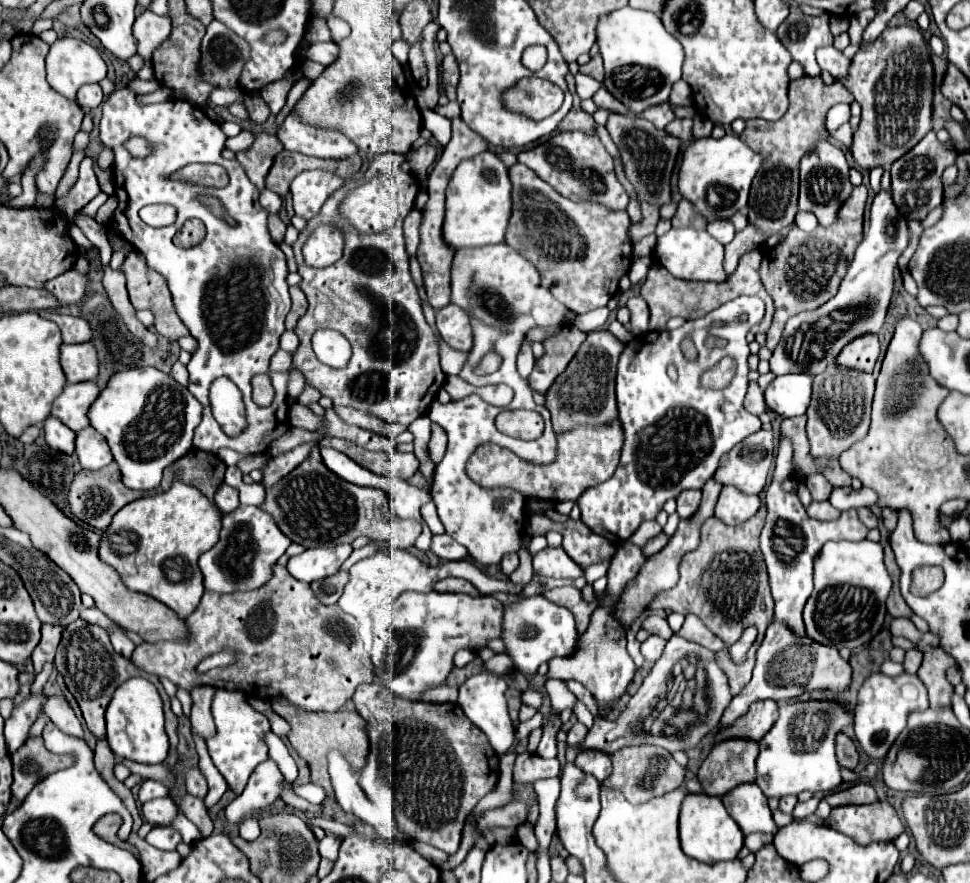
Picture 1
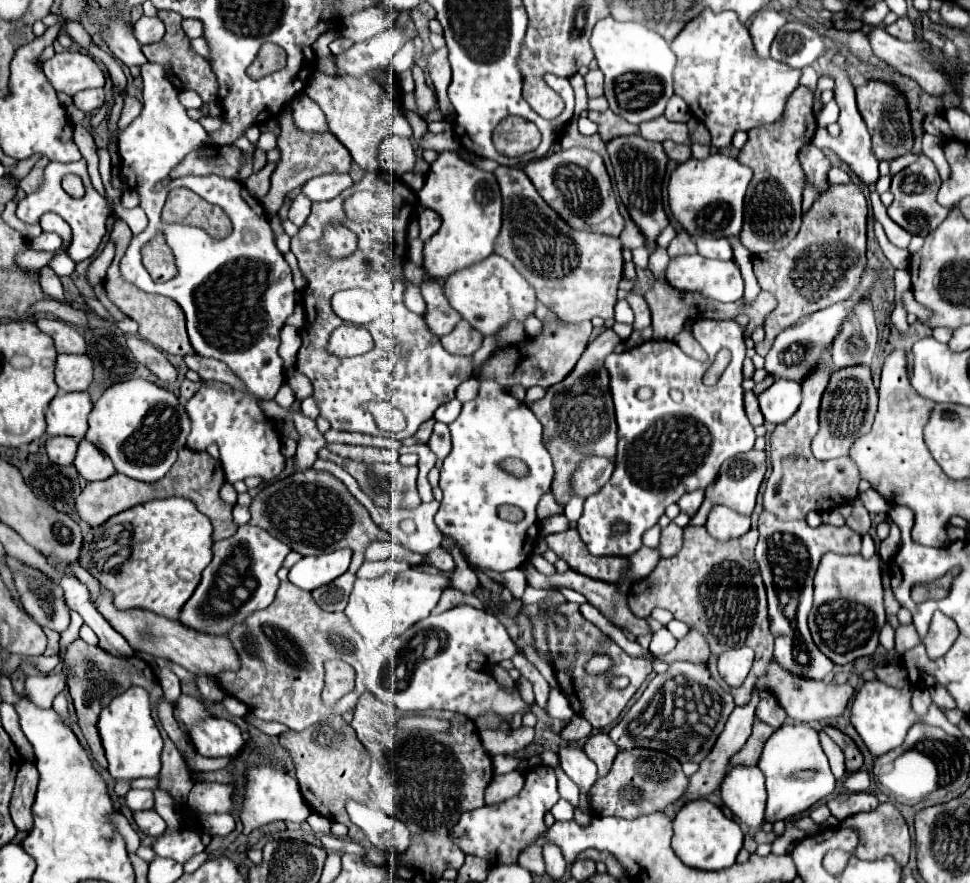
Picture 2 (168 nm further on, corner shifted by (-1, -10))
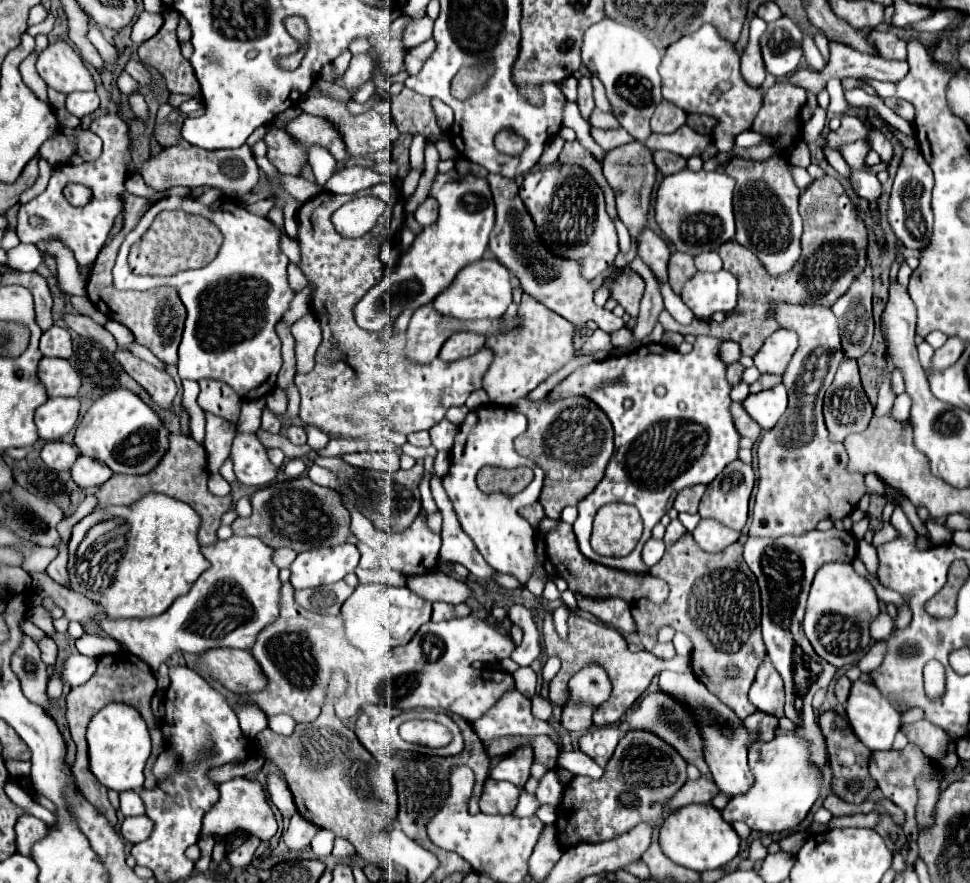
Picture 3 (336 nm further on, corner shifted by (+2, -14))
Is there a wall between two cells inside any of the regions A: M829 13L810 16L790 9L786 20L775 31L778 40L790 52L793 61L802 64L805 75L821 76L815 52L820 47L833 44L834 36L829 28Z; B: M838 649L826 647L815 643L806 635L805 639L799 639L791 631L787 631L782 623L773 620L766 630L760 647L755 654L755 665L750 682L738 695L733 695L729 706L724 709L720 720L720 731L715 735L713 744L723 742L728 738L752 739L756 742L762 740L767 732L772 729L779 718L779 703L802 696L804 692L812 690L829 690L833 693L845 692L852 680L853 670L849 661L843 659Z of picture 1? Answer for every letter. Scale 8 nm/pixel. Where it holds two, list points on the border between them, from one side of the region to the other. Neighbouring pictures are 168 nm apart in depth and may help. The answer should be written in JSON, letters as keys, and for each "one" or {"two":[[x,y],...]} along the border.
{"A":"one","B":{"two":[[778,703],[772,700],[753,702],[748,710],[731,726],[720,730]]}}

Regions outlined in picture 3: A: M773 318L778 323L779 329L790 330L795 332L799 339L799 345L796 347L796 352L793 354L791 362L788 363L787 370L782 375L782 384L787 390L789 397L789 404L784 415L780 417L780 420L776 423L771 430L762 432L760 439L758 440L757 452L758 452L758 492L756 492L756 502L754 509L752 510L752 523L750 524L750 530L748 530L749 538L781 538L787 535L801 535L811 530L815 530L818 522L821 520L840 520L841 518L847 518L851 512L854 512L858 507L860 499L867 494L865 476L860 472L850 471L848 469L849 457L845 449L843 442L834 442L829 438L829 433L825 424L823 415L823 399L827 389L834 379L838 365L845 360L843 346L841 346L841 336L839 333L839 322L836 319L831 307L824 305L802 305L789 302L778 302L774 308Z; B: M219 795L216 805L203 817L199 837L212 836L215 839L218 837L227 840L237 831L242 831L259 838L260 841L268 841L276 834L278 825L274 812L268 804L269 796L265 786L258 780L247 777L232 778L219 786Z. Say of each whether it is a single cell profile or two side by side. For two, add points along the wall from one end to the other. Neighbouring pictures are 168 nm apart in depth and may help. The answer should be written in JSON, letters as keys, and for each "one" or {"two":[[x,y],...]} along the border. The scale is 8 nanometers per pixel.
{"A":"one","B":"one"}

